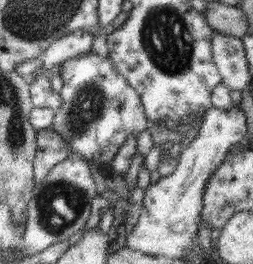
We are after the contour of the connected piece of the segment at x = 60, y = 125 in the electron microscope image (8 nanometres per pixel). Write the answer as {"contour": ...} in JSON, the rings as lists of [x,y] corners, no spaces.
{"contour":[[[92,50],[84,56],[64,60],[64,63],[59,64],[57,70],[62,79],[62,86],[57,92],[61,103],[54,110],[54,116],[49,128],[65,140],[72,154],[80,156],[87,163],[93,162],[98,166],[102,166],[107,162],[111,162],[120,145],[124,144],[124,141],[131,134],[137,136],[139,132],[145,129],[147,120],[144,116],[140,97],[131,86],[126,84],[124,77],[116,72],[108,58],[101,58]]]}

